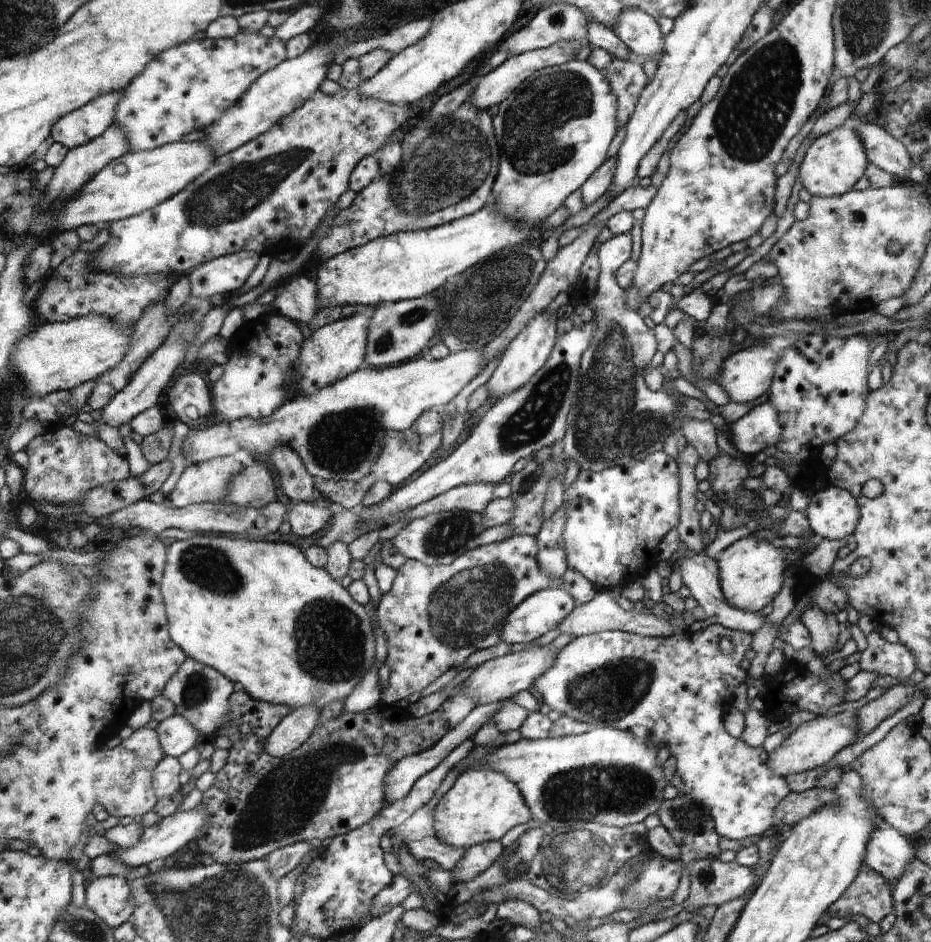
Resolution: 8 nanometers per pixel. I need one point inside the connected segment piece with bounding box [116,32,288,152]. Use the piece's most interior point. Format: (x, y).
(188, 88)

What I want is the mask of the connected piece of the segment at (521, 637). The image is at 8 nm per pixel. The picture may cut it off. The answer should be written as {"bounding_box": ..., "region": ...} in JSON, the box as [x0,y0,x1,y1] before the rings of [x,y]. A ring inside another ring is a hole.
{"bounding_box":[502,590,574,646],"region":[[[564,590],[538,591],[510,612],[502,628],[502,642],[508,646],[516,642],[530,644],[554,630],[572,610],[574,602]]]}

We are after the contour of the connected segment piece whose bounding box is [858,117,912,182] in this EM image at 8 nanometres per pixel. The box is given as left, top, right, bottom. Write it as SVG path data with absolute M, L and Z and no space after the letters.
M870 117L866 122L858 122L858 136L869 157L869 164L898 176L903 182L908 181L912 159L900 140L896 140L884 127L870 121Z

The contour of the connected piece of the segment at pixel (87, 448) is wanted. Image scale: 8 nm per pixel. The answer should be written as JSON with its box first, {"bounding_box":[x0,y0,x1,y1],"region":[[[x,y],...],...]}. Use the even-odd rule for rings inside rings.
{"bounding_box":[25,427,132,504],"region":[[[72,427],[61,428],[58,432],[44,433],[38,436],[27,448],[29,465],[26,468],[25,490],[34,501],[46,504],[78,504],[90,490],[110,482],[128,480],[132,476],[128,456],[110,448],[104,440],[96,436],[82,435]]]}

